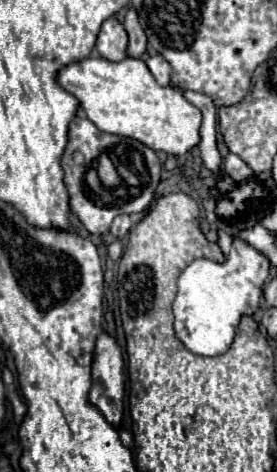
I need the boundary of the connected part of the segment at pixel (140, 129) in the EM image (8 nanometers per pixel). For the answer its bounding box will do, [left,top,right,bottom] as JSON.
[58,57,202,157]

